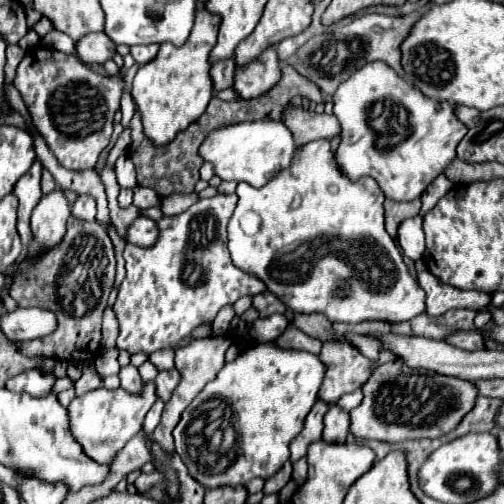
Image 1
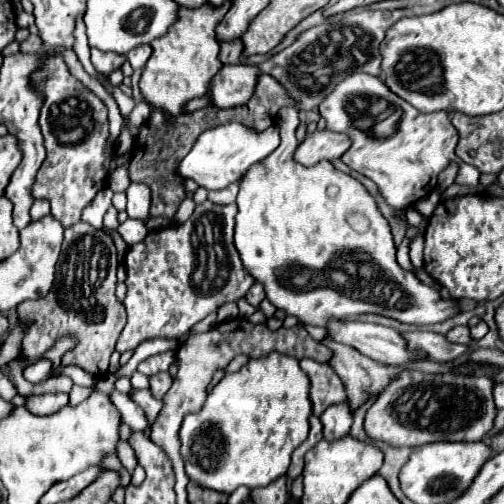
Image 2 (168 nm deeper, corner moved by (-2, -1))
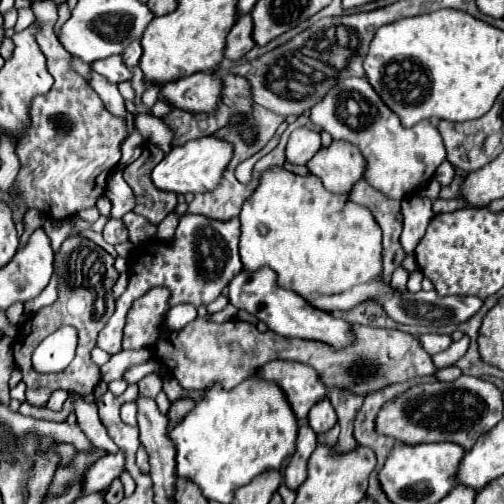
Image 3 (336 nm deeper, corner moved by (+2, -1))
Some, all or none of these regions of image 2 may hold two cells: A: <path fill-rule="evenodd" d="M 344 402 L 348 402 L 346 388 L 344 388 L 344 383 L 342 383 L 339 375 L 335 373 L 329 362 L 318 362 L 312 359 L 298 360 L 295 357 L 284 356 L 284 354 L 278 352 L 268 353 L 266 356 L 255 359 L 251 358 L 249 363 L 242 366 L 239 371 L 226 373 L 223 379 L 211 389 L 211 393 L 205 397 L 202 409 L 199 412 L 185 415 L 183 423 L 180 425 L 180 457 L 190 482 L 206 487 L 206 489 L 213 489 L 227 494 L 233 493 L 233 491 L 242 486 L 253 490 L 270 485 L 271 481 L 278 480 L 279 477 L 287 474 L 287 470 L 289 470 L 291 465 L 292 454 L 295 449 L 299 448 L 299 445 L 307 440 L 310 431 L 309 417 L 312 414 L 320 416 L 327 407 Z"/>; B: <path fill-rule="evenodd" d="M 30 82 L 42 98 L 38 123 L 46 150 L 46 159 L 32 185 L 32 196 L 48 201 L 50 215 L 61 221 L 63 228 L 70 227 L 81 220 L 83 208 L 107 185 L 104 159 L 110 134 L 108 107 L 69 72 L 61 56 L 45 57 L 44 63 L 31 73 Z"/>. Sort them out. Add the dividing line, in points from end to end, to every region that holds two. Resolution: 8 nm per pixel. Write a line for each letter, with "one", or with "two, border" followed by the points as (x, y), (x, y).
A: two, border (300, 360), (300, 366), (310, 383), (309, 397), (312, 413)
B: one

